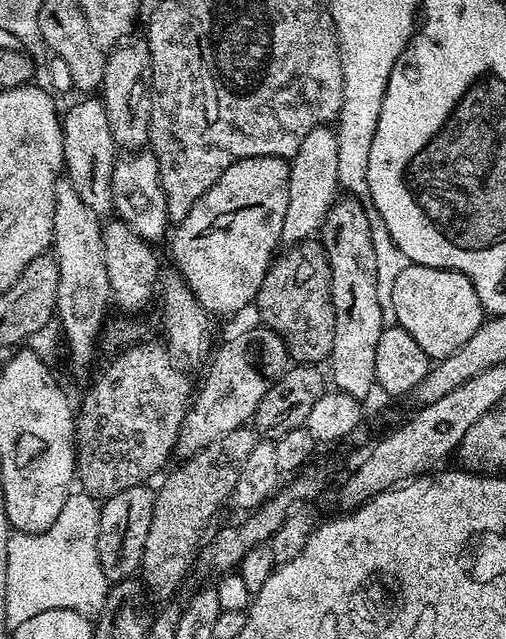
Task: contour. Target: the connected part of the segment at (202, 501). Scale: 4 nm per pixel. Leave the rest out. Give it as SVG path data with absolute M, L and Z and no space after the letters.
M250 425L225 432L221 440L213 440L213 444L190 455L184 461L187 463L177 467L164 480L163 487L155 490L153 520L149 520L141 567L141 581L150 597L152 594L155 598L167 598L163 600L174 599L171 597L175 589L182 584L187 568L192 566L200 549L203 529L210 524L219 505L230 499L233 488L237 488L237 476L241 476L241 468L245 460L249 460L249 452L253 452L256 441L256 431Z

